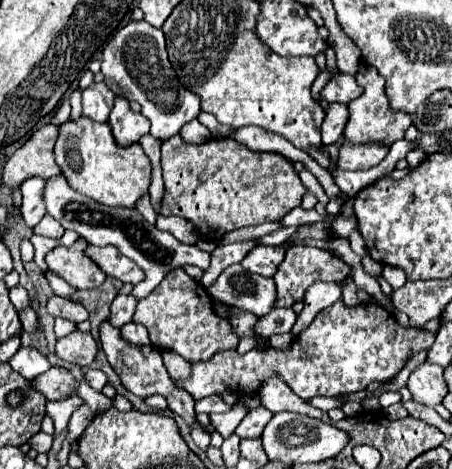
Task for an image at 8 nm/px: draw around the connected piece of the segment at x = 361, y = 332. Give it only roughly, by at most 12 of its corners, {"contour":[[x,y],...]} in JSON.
{"contour":[[378,304],[324,308],[288,350],[218,352],[176,382],[196,400],[302,398],[392,380],[434,344]]}

